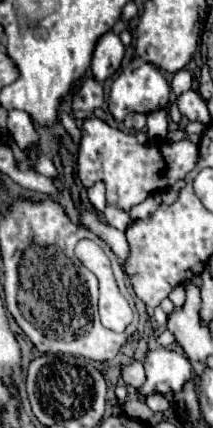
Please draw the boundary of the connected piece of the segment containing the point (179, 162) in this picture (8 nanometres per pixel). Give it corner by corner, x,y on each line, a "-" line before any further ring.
87,118
83,124
83,140
77,158
77,180
83,188
91,188
103,182
107,188
107,204
129,212
133,206
141,204
147,196
155,192
165,192
177,180
183,180
197,164
197,144
183,142
163,142
160,144
139,144
133,132
123,132
111,128
99,118

